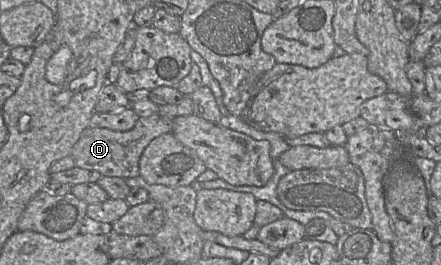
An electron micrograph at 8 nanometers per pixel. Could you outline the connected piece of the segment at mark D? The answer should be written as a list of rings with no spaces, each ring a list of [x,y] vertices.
[[[184,95],[179,103],[158,105],[155,113],[147,117],[139,117],[135,126],[128,131],[88,126],[74,144],[70,156],[75,166],[99,172],[102,176],[124,179],[139,176],[140,156],[150,141],[163,133],[171,132],[174,118],[192,113],[192,99],[190,95]]]

